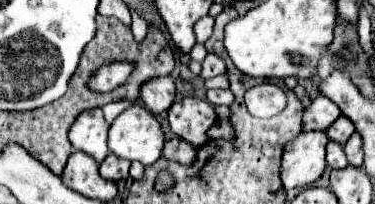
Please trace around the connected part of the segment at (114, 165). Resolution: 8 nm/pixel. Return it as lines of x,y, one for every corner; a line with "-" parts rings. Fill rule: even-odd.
108,154
106,160
100,164
100,176
106,178
106,180
126,180
124,176
128,176
128,168
130,168
130,162
128,160
122,160
114,154

